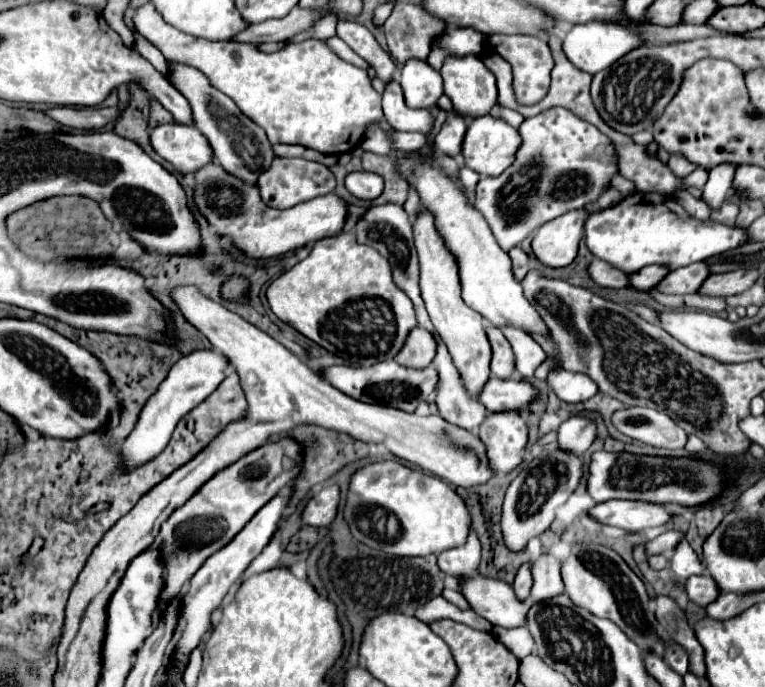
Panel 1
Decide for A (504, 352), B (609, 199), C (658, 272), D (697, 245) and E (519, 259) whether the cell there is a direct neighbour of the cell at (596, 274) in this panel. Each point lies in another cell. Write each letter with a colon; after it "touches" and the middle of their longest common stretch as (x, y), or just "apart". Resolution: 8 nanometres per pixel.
A: apart
B: apart
C: touches (629, 281)
D: touches (612, 264)
E: apart

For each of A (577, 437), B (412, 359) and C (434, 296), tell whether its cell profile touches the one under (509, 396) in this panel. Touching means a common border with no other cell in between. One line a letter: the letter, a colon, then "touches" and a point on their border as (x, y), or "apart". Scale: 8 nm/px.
A: apart
B: apart
C: touches (483, 386)

